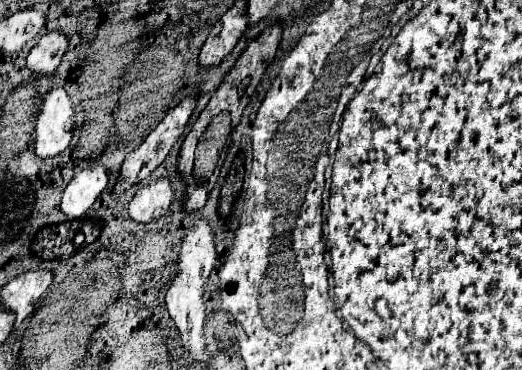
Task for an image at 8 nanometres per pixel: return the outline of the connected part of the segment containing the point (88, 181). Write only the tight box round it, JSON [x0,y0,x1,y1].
[61,161,107,219]

